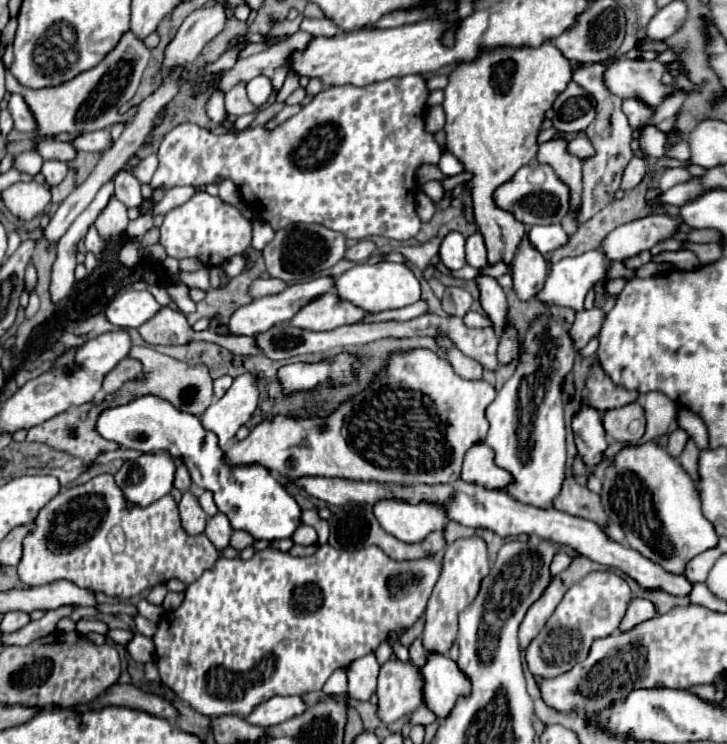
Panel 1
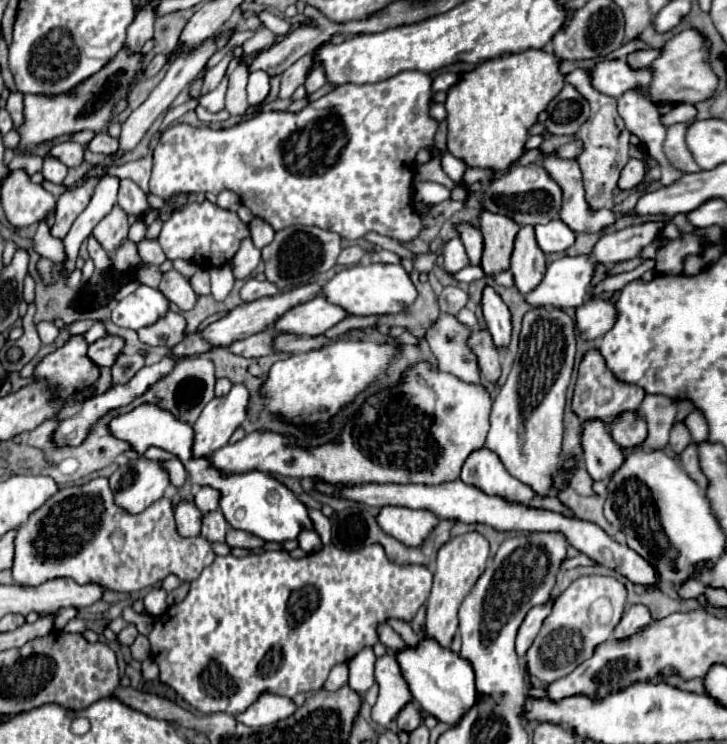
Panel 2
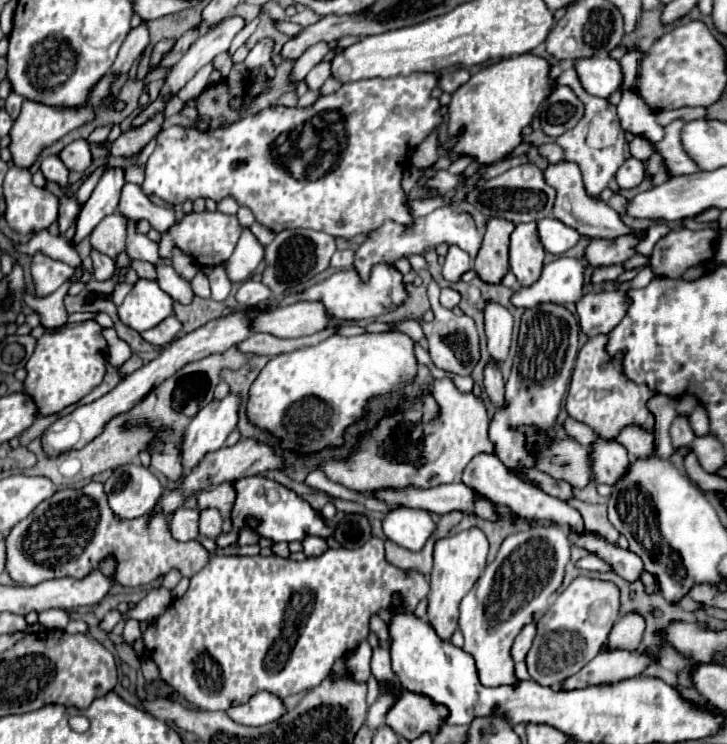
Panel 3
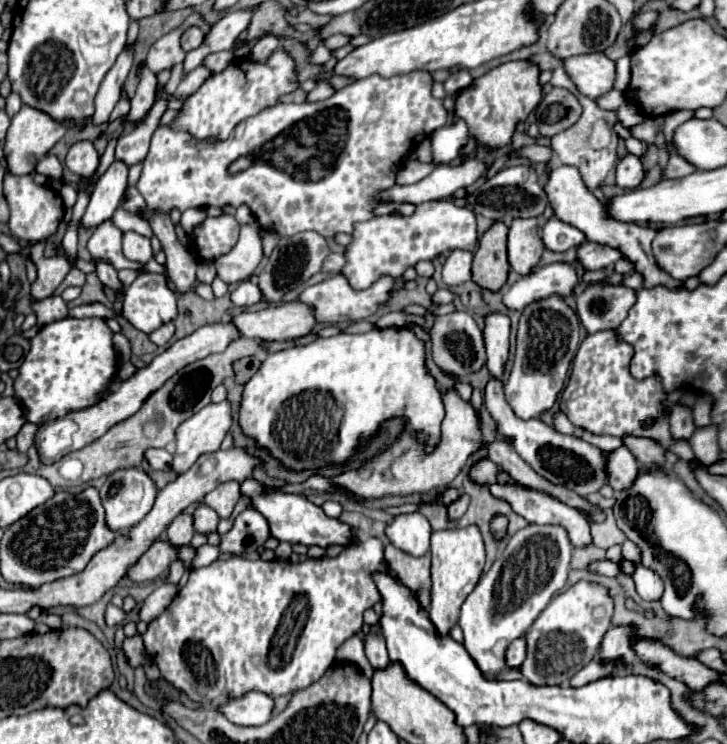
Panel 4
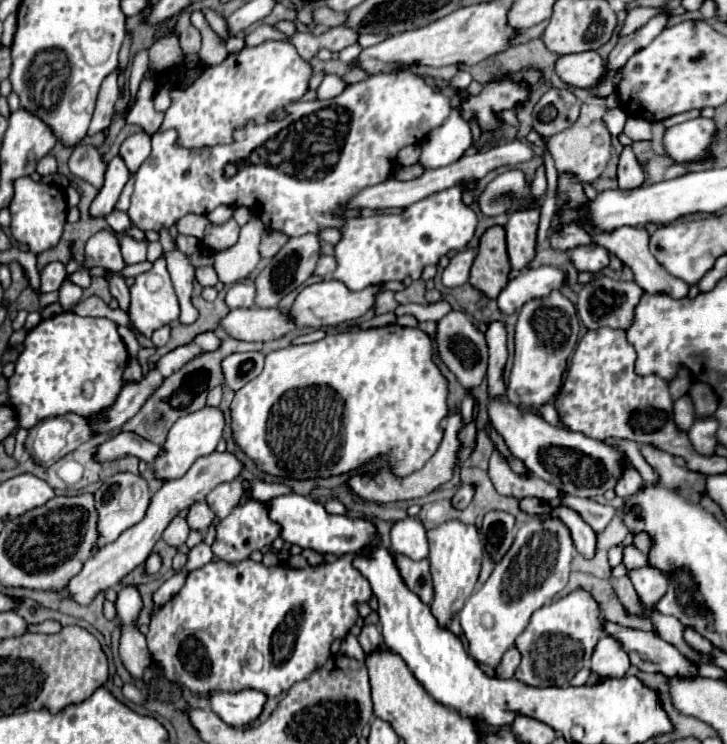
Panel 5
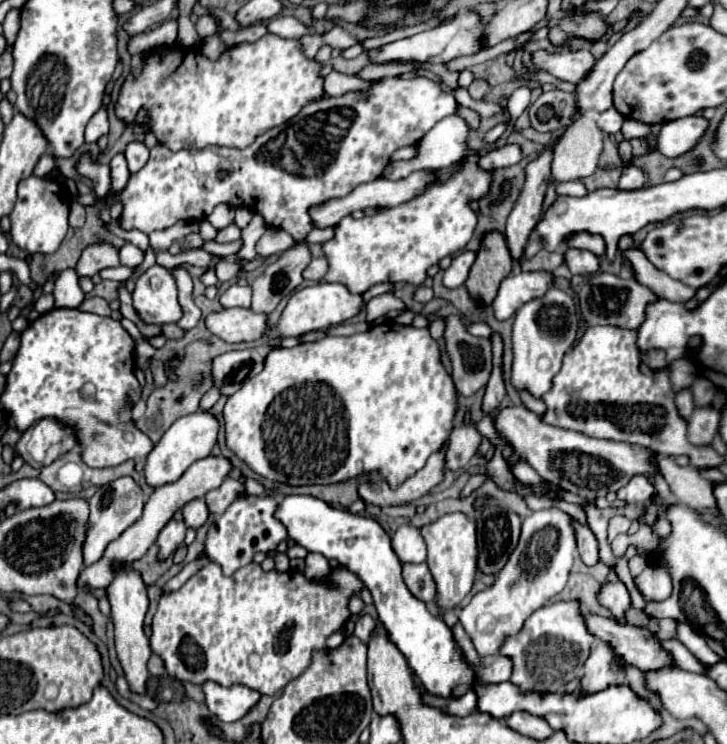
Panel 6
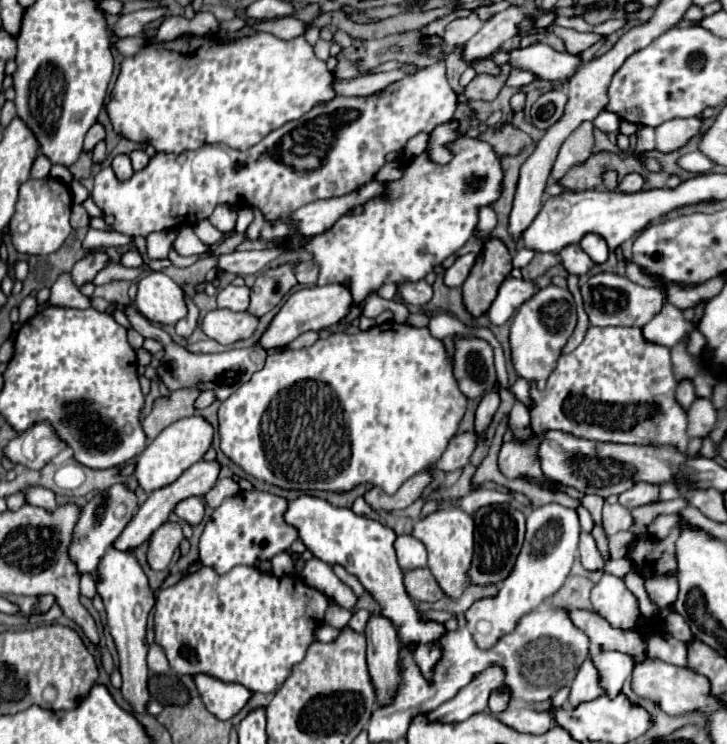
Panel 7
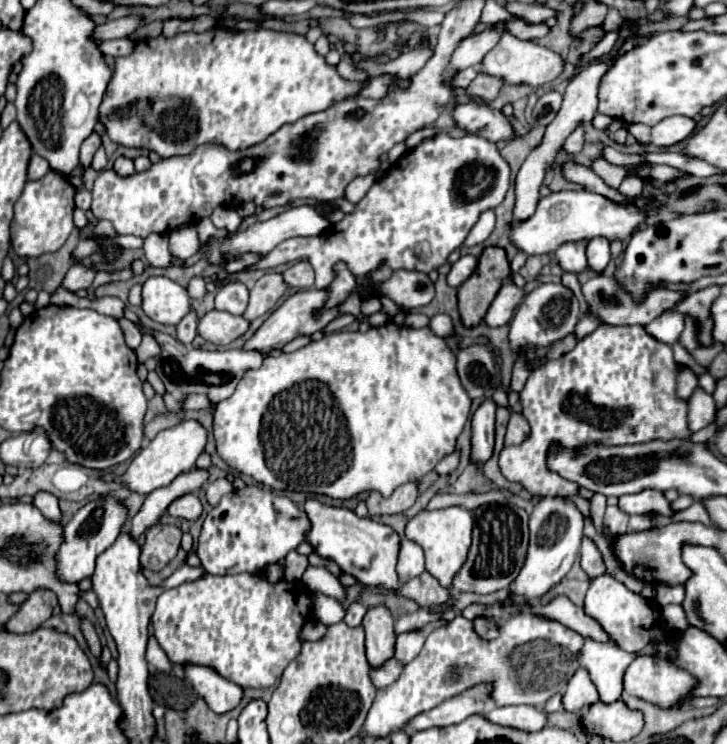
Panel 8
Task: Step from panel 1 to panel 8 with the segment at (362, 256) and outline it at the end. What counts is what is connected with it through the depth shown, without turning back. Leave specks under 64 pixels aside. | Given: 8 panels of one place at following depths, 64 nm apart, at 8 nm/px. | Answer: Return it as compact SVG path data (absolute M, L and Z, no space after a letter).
M308 260L296 262L292 268L284 270L284 280L300 290L312 290L314 288L314 272L312 266L308 264Z

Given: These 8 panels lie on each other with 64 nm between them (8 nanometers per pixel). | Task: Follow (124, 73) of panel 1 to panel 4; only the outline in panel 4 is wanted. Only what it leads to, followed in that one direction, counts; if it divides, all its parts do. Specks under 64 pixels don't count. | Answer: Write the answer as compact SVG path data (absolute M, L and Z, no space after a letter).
M24 104L20 108L20 112L12 118L12 124L10 124L8 136L6 136L6 144L4 144L8 170L12 174L34 172L38 160L46 156L46 152L66 134L68 128L72 128L72 124L68 124L68 120L64 120L64 124L60 124L60 120L52 120L52 116L48 116L46 112L40 112L38 108L28 108L28 104Z

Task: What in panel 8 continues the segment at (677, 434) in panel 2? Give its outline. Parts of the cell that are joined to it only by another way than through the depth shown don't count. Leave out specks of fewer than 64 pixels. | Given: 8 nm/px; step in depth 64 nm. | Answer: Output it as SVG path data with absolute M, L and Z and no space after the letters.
M684 368L684 370L678 372L678 390L676 390L676 394L678 394L680 400L690 400L696 386L698 386L698 380L690 370Z

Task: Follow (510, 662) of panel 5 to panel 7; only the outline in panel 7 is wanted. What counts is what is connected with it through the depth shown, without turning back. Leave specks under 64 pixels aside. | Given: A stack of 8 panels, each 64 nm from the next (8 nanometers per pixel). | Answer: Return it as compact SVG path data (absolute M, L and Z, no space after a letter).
M490 666L484 672L480 672L478 676L474 676L474 680L462 688L452 700L444 702L440 708L432 710L428 714L430 720L440 720L440 722L462 722L466 718L470 718L472 714L478 712L486 712L486 702L492 690L500 688L504 682L504 668L500 666Z

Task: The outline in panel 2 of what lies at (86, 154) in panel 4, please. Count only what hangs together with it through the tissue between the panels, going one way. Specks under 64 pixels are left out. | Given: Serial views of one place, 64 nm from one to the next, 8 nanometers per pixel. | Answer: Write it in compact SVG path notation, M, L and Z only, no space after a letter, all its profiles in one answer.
M62 142L62 144L54 144L48 152L46 158L58 158L60 162L64 162L68 168L78 166L82 162L84 156L84 146L76 144L76 142Z

